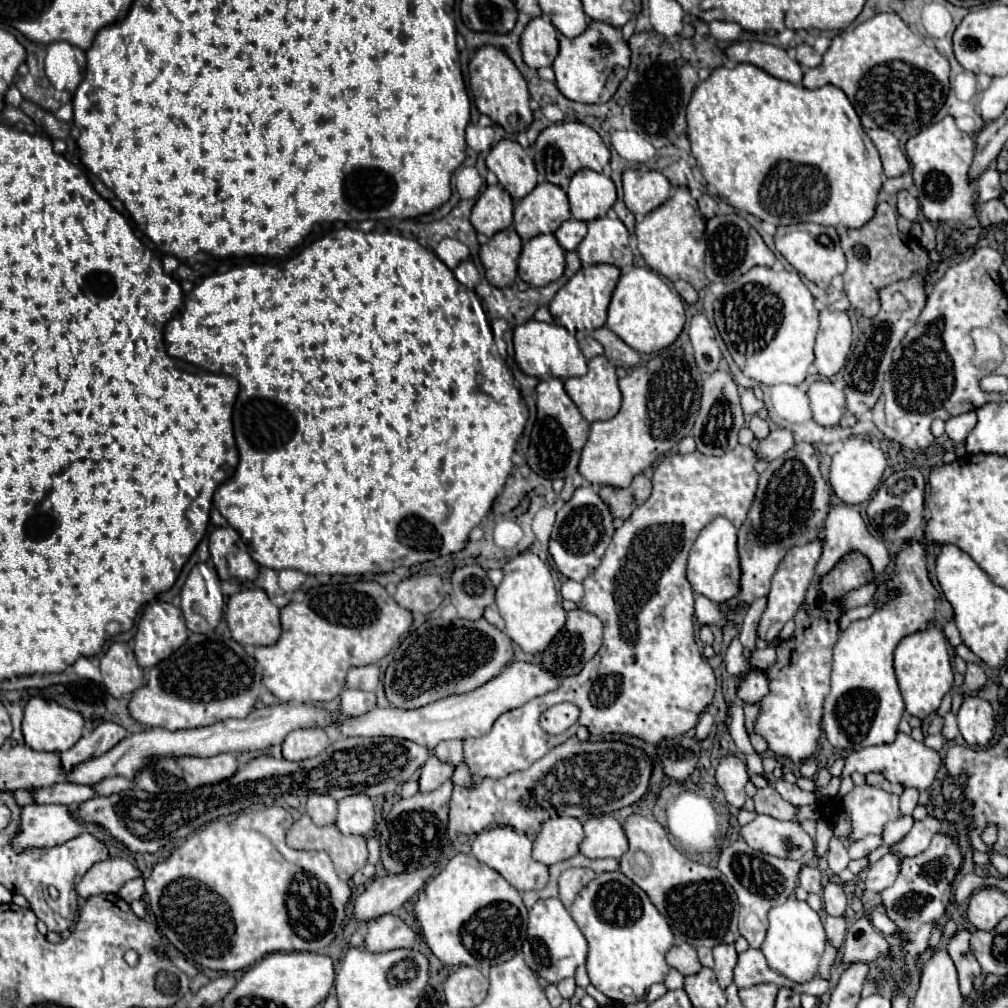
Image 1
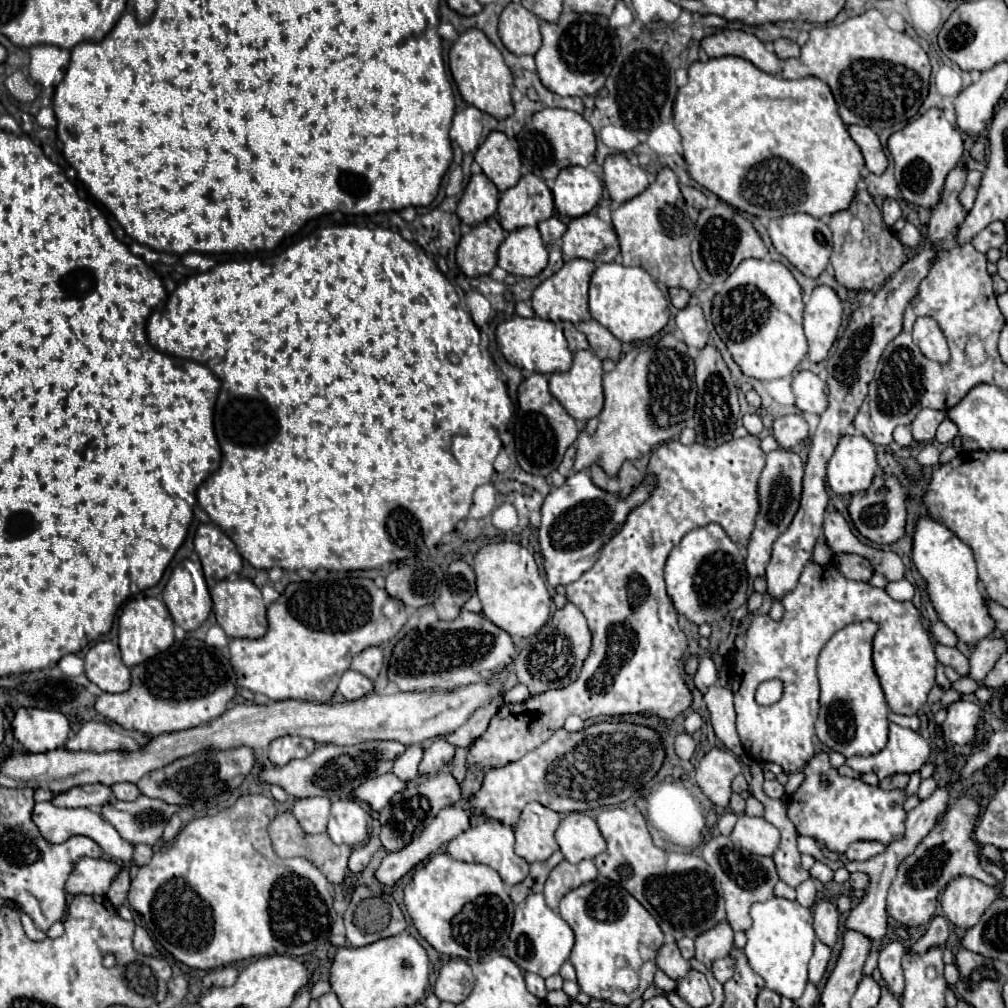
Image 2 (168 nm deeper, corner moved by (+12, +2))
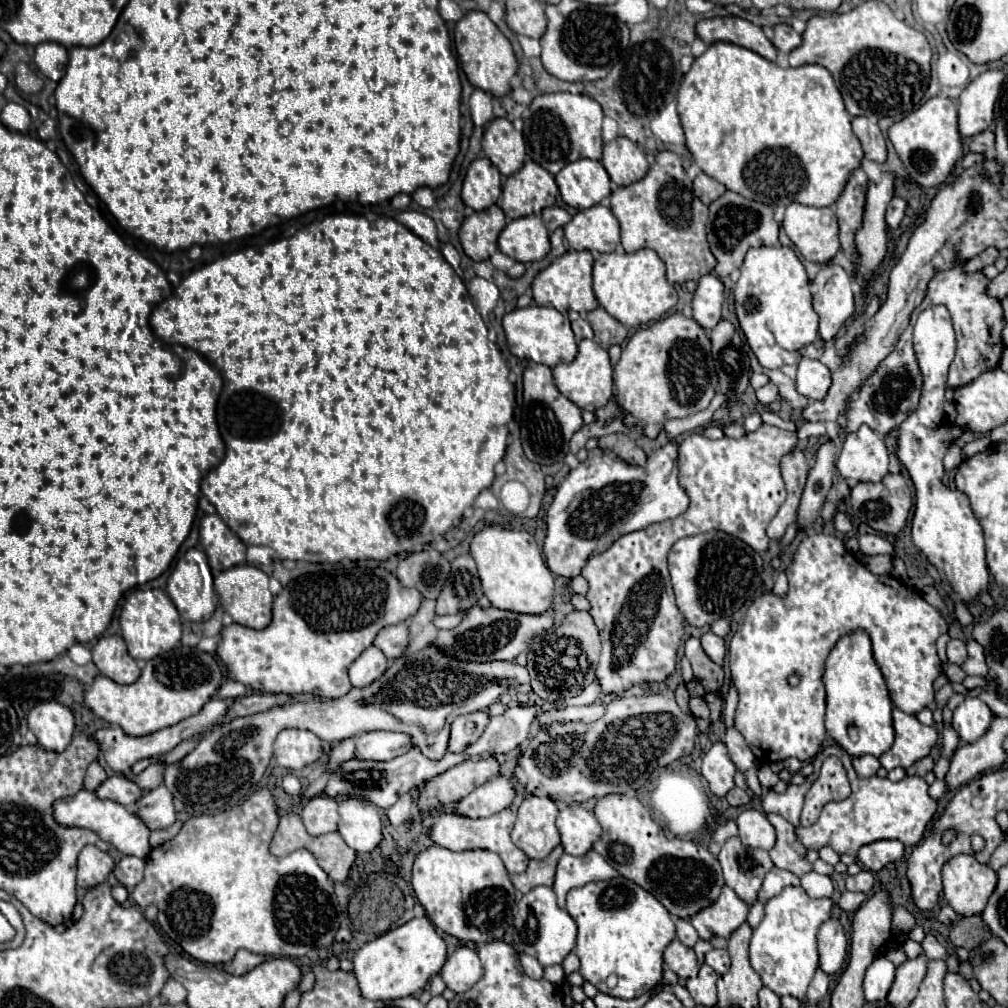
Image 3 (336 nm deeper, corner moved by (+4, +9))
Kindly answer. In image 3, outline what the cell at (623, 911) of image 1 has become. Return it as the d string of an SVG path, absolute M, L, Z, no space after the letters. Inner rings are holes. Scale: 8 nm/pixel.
M613 877L607 881L587 883L567 893L565 909L575 919L577 929L579 929L575 953L581 959L579 973L583 975L585 981L593 983L601 993L621 997L621 999L635 999L651 991L657 985L657 981L661 981L663 951L675 939L675 925L667 909L663 909L663 905L655 897L651 897L651 893L647 893L643 887L635 885L633 881L627 881L625 877ZM609 975L617 975L617 985L613 989L607 987Z

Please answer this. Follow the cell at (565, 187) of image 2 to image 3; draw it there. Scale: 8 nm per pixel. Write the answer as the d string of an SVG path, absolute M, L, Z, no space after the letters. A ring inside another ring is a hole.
M579 159L567 163L559 179L559 193L573 209L589 209L611 193L611 179L601 161Z

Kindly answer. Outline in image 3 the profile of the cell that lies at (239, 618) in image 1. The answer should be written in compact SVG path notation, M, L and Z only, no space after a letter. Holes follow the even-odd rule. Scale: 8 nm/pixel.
M237 565L219 573L219 577L215 579L215 591L221 599L223 609L233 617L235 623L251 629L265 629L271 623L273 595L269 591L269 577L259 567Z

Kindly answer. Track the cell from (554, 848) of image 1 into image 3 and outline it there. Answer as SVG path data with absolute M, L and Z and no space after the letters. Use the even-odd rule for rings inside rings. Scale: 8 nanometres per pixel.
M529 795L521 803L511 839L529 859L543 859L561 843L555 827L557 813L559 809L549 797Z

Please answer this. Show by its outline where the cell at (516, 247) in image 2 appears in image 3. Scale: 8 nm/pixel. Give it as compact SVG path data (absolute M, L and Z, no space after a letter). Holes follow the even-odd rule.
M539 215L509 221L499 235L499 251L519 263L541 261L549 251L549 233Z

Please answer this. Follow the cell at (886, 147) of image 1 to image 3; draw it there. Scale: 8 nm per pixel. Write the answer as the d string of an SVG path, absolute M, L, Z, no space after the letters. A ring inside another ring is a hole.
M855 117L853 119L853 133L861 141L867 159L877 161L877 163L885 163L885 159L887 159L885 137L875 121L871 121L867 117Z

